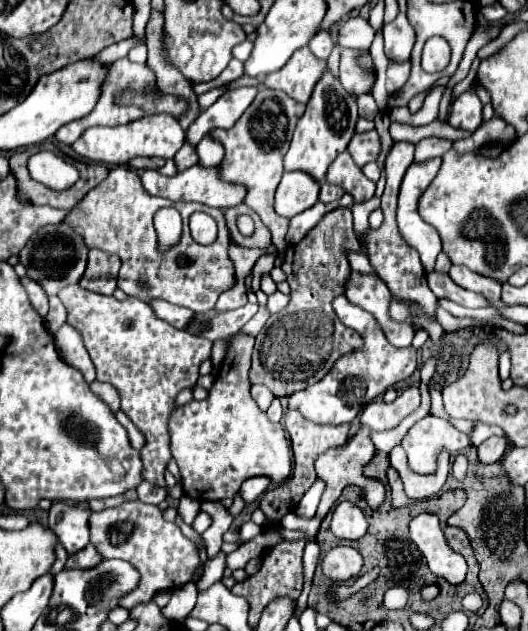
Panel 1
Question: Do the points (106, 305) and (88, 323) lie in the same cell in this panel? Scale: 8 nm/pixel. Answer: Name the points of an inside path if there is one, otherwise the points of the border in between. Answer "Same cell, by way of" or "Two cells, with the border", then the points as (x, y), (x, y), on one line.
Same cell, by way of (92, 321)

